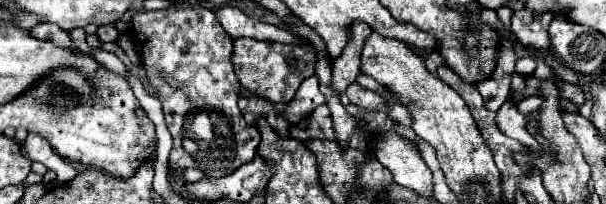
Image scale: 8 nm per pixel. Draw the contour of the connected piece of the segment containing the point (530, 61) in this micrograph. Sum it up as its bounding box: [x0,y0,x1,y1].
[515,57,537,76]

